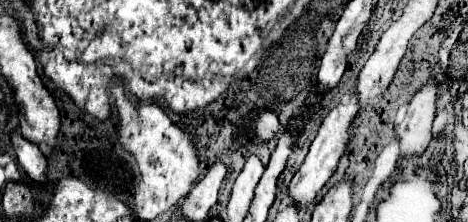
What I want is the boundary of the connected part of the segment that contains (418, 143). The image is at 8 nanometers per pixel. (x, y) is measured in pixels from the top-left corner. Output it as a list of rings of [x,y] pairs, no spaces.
[[[428,81],[422,89],[418,89],[408,103],[404,121],[396,127],[402,157],[420,155],[432,139],[430,129],[436,115],[436,87],[436,81]]]

